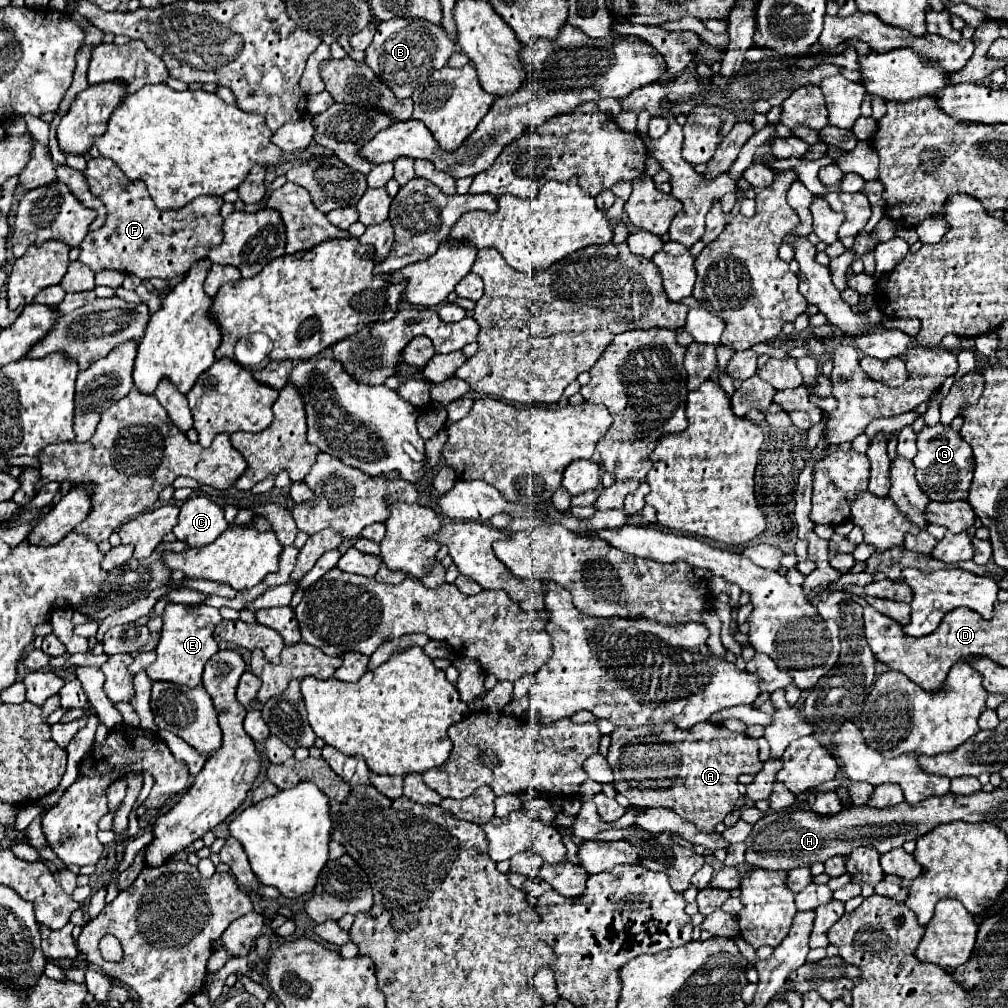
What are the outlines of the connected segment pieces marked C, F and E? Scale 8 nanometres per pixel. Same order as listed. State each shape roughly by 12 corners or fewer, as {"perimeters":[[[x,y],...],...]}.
{"perimeters":[[[206,496],[180,506],[172,532],[190,548],[212,544],[224,510]],[[88,160],[108,210],[80,244],[94,272],[172,280],[222,244],[218,196],[160,210],[144,182]],[[168,604],[154,682],[200,686],[220,612]]]}

